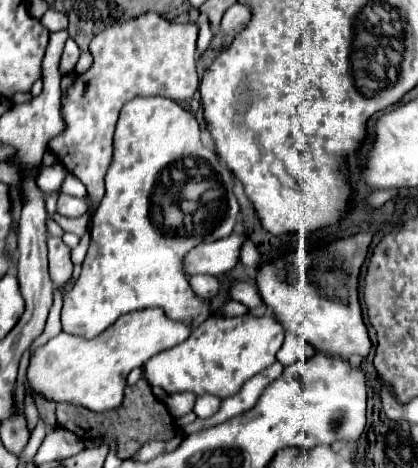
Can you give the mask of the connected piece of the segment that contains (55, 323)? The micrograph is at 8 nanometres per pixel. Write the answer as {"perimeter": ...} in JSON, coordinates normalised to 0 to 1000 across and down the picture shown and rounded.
{"perimeter":[[[160,605],[139,613],[129,624],[127,652],[115,671],[105,707],[72,739],[74,761],[91,741],[105,737],[115,726],[139,716],[148,707],[144,675],[151,656],[151,613],[158,607]]]}

